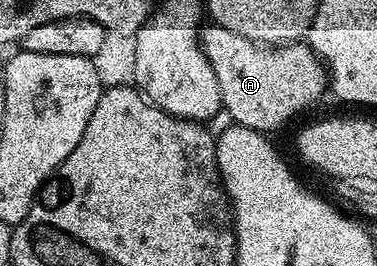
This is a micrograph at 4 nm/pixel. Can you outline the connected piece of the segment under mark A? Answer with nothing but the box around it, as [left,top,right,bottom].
[198,24,328,132]

